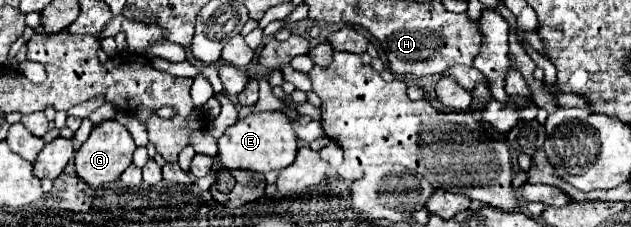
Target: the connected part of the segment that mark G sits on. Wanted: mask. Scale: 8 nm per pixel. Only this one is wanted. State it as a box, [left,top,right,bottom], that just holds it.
[75,120,135,188]

